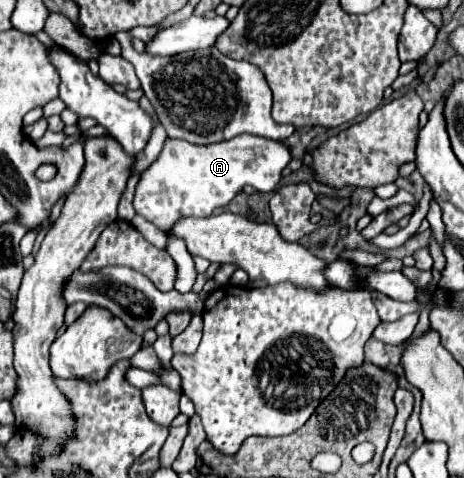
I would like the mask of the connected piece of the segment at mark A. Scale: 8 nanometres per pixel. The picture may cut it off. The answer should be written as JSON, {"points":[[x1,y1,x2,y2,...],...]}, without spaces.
{"points":[[239,135,213,145,193,145,183,139,167,137,159,157,141,173,137,181,133,207,167,235,167,253,177,263,175,289,179,293,191,291,197,271,185,243,173,235,173,225,181,217,209,217,215,209,223,209,245,185,251,185,260,192,273,192,289,161,291,151,287,143,257,135]]}

